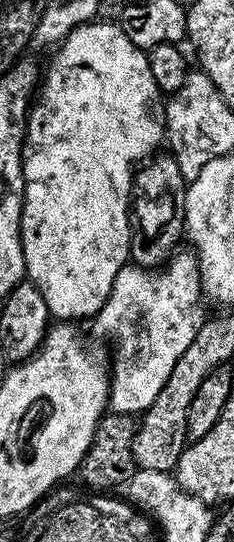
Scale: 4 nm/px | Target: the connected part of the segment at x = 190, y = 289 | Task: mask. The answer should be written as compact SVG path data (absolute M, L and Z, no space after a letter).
M177 252L159 271L141 269L126 263L110 287L110 295L94 318L100 337L116 337L116 350L110 360L107 408L113 413L143 414L166 387L174 363L190 347L197 329L205 320L200 306L200 266L191 252Z

